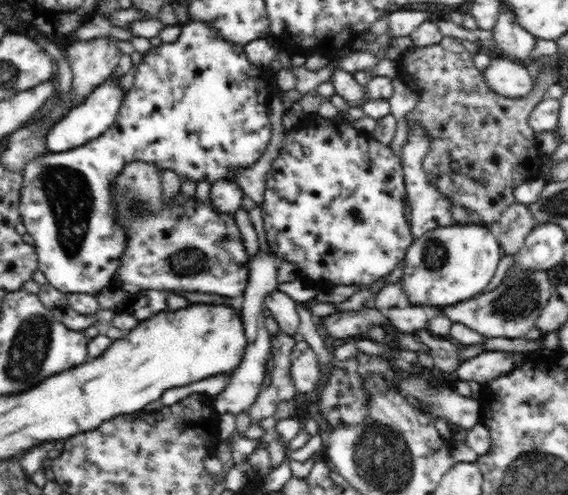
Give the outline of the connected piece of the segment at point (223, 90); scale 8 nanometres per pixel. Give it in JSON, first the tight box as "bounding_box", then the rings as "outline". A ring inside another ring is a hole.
{"bounding_box":[19,20,274,295],"outline":[[[190,20],[188,23],[185,23],[184,25],[181,25],[181,29],[183,32],[180,32],[180,36],[175,41],[171,41],[170,43],[164,43],[162,42],[161,45],[154,46],[150,48],[150,50],[143,54],[142,60],[140,64],[137,67],[137,70],[135,72],[135,81],[132,87],[130,87],[130,90],[127,90],[125,92],[124,98],[122,99],[122,104],[120,108],[120,112],[118,112],[118,116],[116,116],[116,121],[114,121],[114,124],[112,127],[110,127],[106,132],[103,132],[98,138],[95,138],[94,140],[91,140],[90,142],[87,142],[86,144],[83,144],[82,146],[73,148],[72,150],[66,151],[66,152],[55,152],[50,153],[46,152],[46,154],[42,154],[39,157],[33,158],[31,161],[28,161],[25,164],[25,167],[23,168],[23,171],[20,172],[23,176],[23,183],[22,188],[20,191],[20,200],[19,200],[19,209],[21,214],[21,222],[26,227],[26,230],[32,238],[34,238],[34,244],[33,247],[35,248],[35,253],[38,257],[38,269],[40,272],[43,272],[45,274],[45,277],[47,278],[47,282],[50,283],[54,288],[57,288],[60,290],[60,292],[63,293],[88,293],[91,295],[96,294],[101,288],[104,287],[110,287],[113,283],[117,284],[117,281],[115,280],[115,276],[117,274],[117,268],[119,267],[119,258],[121,257],[121,254],[123,253],[123,250],[126,248],[126,241],[127,241],[127,234],[125,233],[125,230],[115,224],[115,220],[113,219],[113,214],[115,213],[116,208],[116,200],[113,200],[113,196],[111,194],[111,186],[113,185],[113,180],[116,178],[116,175],[123,169],[123,166],[126,163],[132,162],[132,161],[146,161],[146,163],[154,163],[156,165],[156,168],[160,169],[160,172],[170,169],[175,171],[177,174],[179,174],[180,178],[182,179],[182,182],[186,178],[192,179],[195,184],[202,179],[208,179],[210,181],[210,184],[213,182],[216,182],[220,179],[230,179],[232,181],[235,181],[235,172],[233,171],[236,167],[251,167],[254,162],[258,161],[259,158],[262,156],[262,153],[266,150],[267,144],[269,143],[270,137],[271,137],[271,122],[269,120],[269,101],[271,100],[272,96],[274,96],[274,93],[270,89],[266,89],[266,82],[264,81],[264,78],[260,76],[260,70],[256,68],[246,56],[245,48],[236,43],[232,43],[218,35],[216,33],[216,29],[214,27],[210,27],[210,23],[206,23],[206,21],[194,21]]]}

